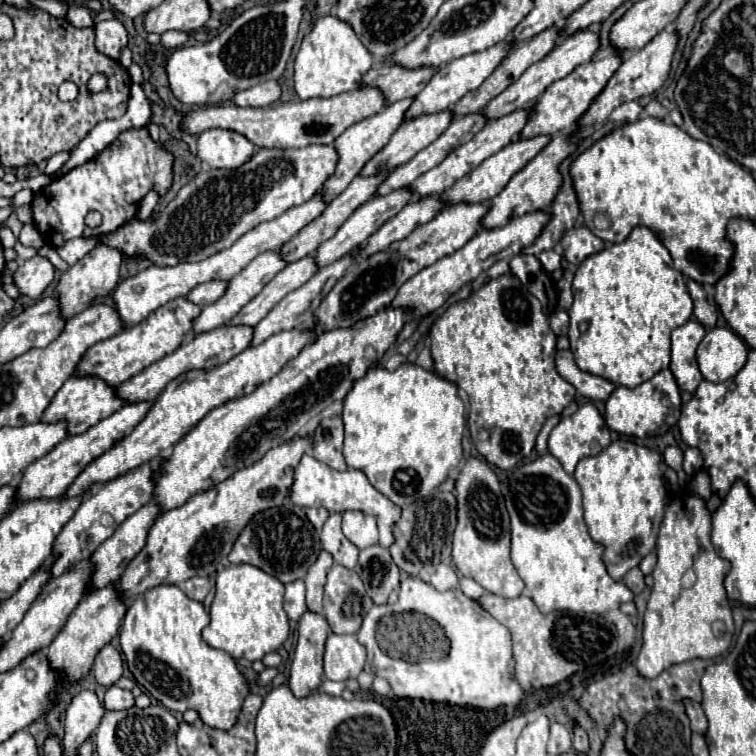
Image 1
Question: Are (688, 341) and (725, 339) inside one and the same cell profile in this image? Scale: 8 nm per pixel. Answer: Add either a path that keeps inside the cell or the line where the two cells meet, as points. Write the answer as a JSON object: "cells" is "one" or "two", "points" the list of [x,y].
{"cells":"two","points":[[704,379],[699,370],[696,351],[701,340],[706,336],[707,330]]}

